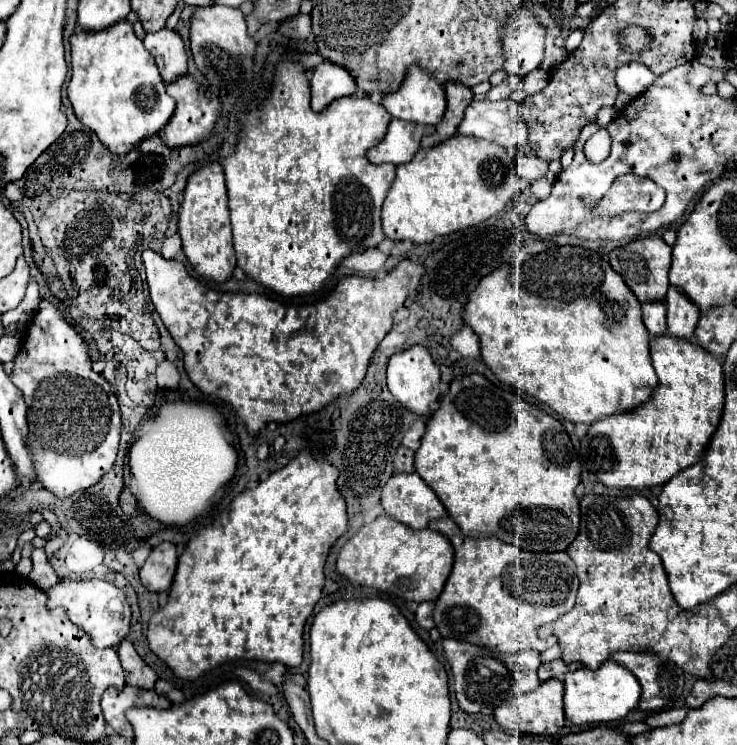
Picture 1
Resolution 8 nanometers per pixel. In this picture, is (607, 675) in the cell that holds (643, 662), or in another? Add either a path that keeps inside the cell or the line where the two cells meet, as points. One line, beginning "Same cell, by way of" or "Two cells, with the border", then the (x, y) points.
Two cells, with the border (611, 660), (616, 661), (625, 669), (631, 671), (639, 680), (641, 698), (638, 708)

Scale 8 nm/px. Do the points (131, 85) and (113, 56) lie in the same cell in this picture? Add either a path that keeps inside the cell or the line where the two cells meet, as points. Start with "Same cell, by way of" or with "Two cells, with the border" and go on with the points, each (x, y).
Same cell, by way of (128, 73)

